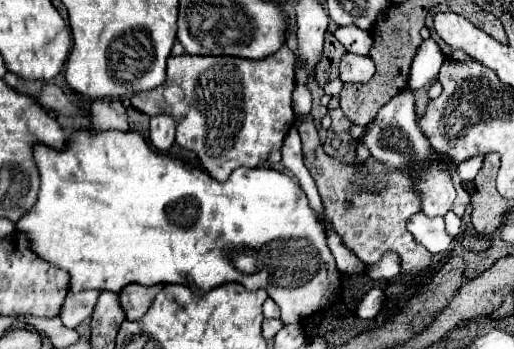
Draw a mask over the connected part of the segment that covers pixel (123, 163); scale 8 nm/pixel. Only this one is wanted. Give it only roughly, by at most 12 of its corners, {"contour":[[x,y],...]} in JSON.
{"contour":[[139,133],[41,149],[17,223],[69,291],[265,289],[341,273],[299,183],[219,183]]}

